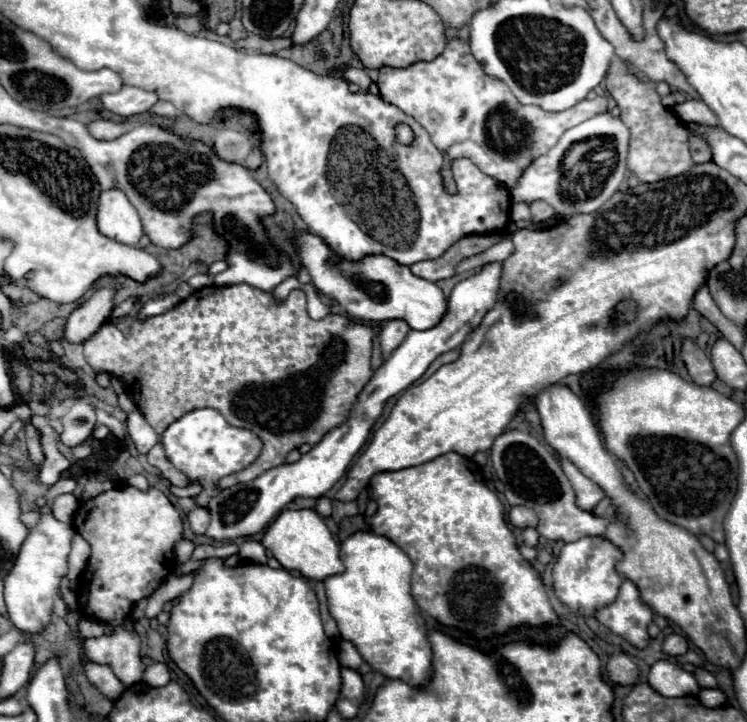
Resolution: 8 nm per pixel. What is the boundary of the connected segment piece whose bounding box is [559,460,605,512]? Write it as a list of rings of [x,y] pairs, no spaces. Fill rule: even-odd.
[[[559,460],[559,462],[561,462],[561,468],[575,490],[577,506],[585,512],[591,512],[595,508],[595,504],[605,496],[605,492],[601,492],[601,488],[597,488],[597,484],[593,484],[587,476],[577,472],[577,468],[573,468],[573,464],[569,464],[569,460]]]

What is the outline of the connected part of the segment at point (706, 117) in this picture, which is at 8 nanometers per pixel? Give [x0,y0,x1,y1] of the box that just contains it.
[673,100,717,126]

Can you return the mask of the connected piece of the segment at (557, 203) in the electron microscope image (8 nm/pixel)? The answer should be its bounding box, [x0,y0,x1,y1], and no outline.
[511,114,629,218]

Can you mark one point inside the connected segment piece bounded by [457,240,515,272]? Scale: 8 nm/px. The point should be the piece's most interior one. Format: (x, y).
(502, 251)

